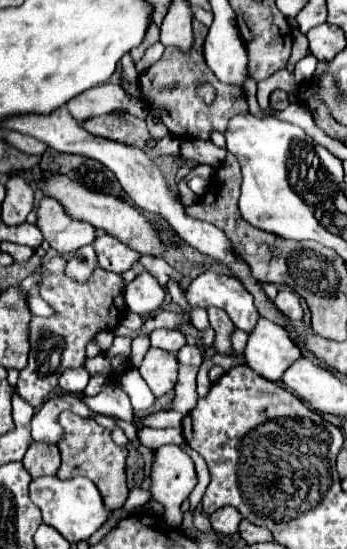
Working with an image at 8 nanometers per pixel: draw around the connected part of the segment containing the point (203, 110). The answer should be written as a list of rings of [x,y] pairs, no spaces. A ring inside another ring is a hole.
[[[194,20],[194,48],[188,54],[182,54],[178,48],[168,46],[162,54],[162,58],[152,64],[144,74],[140,74],[138,78],[138,86],[144,94],[144,98],[148,100],[148,104],[156,104],[160,110],[168,112],[168,116],[174,120],[174,126],[168,126],[170,134],[178,136],[178,138],[200,138],[202,134],[212,134],[214,130],[218,132],[226,132],[228,128],[228,120],[232,116],[238,116],[240,112],[248,112],[248,104],[246,104],[246,96],[244,90],[240,86],[230,86],[230,84],[220,84],[216,80],[216,76],[212,74],[212,70],[206,66],[204,60],[204,36],[208,34],[208,28],[204,24],[200,24],[198,20]],[[198,82],[210,82],[216,88],[216,100],[212,106],[202,104],[196,98],[196,84]]]

